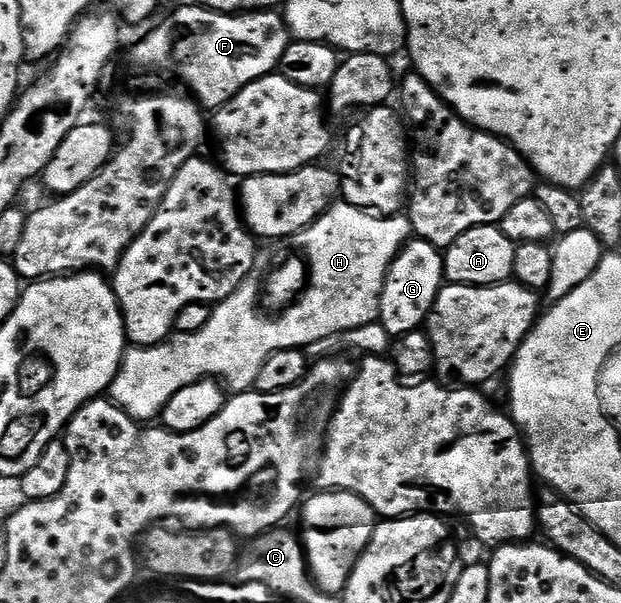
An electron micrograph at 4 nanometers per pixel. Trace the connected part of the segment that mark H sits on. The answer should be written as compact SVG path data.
M344 201L333 203L307 230L295 236L296 242L305 246L303 255L307 260L307 286L297 302L280 313L266 313L263 310L262 284L256 283L253 277L243 280L235 293L210 310L207 325L203 325L203 329L174 333L165 342L150 347L130 346L121 358L119 373L109 386L108 398L131 418L153 421L160 416L167 401L179 393L179 389L187 389L187 385L195 385L195 381L200 379L218 380L233 393L254 390L259 369L263 369L263 361L267 361L271 353L279 349L306 349L323 338L334 338L346 331L378 322L379 301L385 278L395 257L412 235L413 227L408 214L378 214Z

